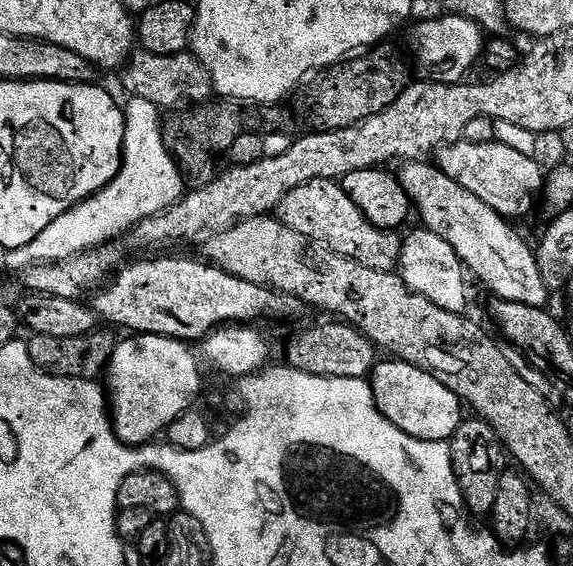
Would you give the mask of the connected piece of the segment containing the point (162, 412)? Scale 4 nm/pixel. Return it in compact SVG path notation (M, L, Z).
M139 335L126 337L115 346L108 368L108 406L114 424L114 432L121 443L141 447L157 440L166 428L180 417L180 413L195 406L194 398L202 391L202 375L198 372L198 359L190 352L191 344L181 339L170 339L166 335Z

